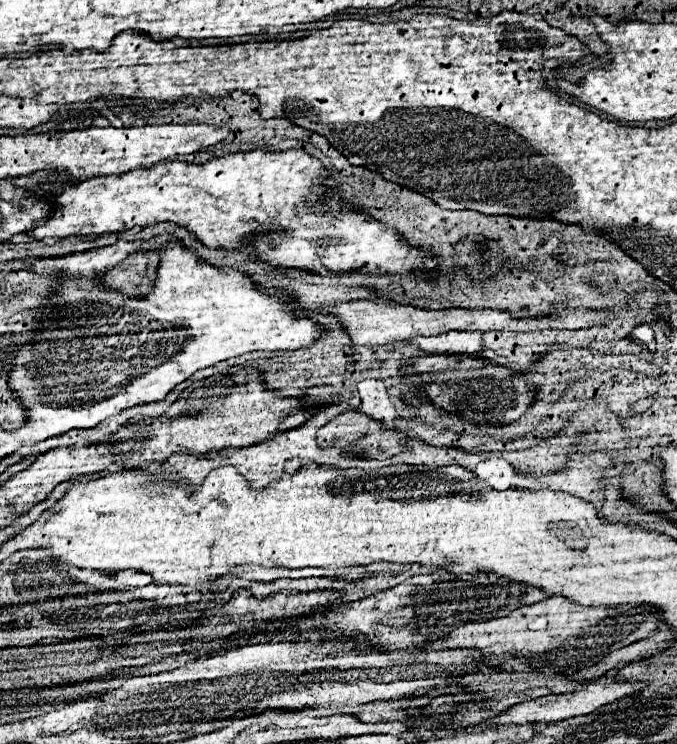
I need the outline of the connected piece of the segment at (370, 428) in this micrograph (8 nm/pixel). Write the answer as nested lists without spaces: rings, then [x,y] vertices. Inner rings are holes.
[[[345,410],[343,414],[335,416],[331,422],[327,422],[325,426],[321,426],[317,430],[317,444],[321,448],[327,446],[339,446],[345,452],[353,452],[353,454],[365,454],[367,458],[375,458],[375,460],[385,460],[389,456],[401,454],[409,448],[405,438],[397,438],[399,430],[397,428],[385,428],[383,422],[369,418],[367,414],[359,412],[359,410]]]

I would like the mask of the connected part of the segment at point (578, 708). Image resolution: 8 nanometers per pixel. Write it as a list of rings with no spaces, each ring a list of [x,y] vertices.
[[[589,682],[587,688],[583,690],[575,690],[575,692],[569,692],[569,694],[547,694],[547,696],[541,696],[541,698],[535,698],[535,700],[527,700],[523,704],[515,704],[511,710],[507,710],[505,714],[499,714],[495,720],[487,722],[487,724],[481,724],[481,728],[487,728],[487,726],[497,726],[497,724],[527,724],[527,722],[545,722],[545,724],[555,724],[559,720],[565,720],[565,718],[573,718],[573,716],[581,716],[581,714],[591,714],[595,712],[597,708],[613,702],[613,700],[619,700],[623,696],[629,696],[633,692],[639,692],[641,688],[645,688],[649,682],[611,682],[611,684],[595,684],[595,682]]]

